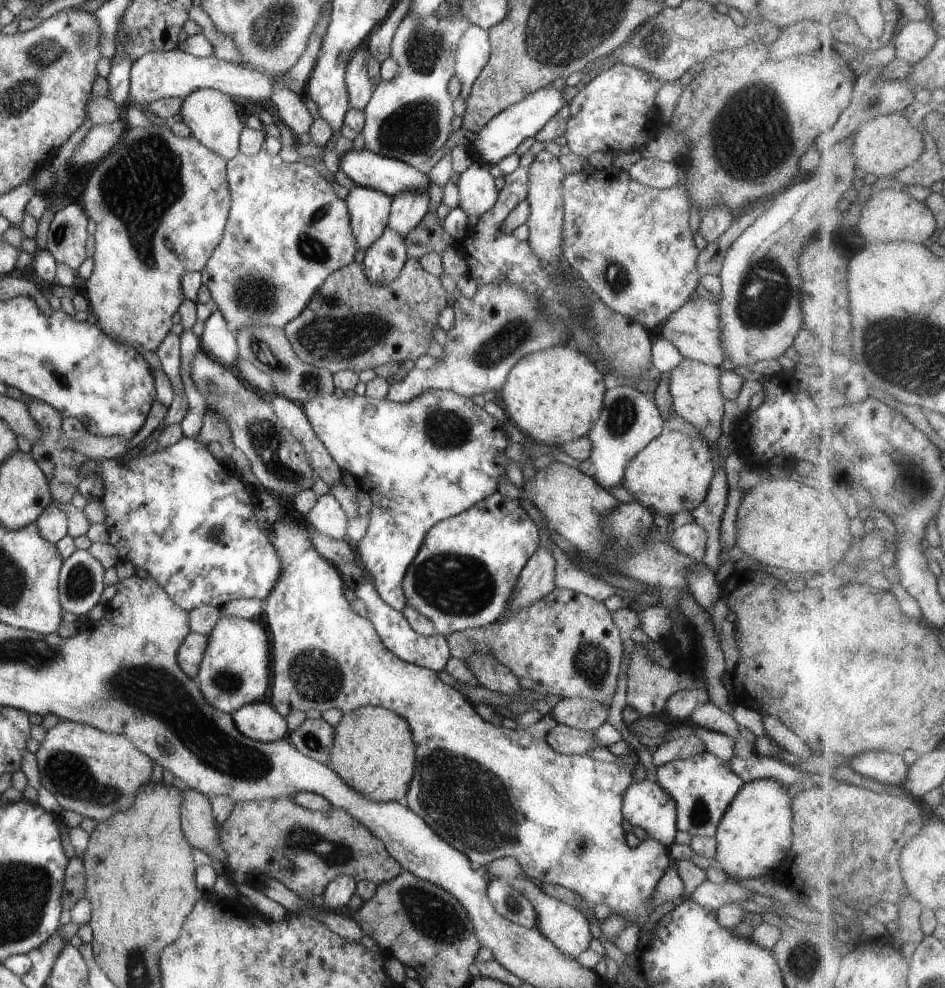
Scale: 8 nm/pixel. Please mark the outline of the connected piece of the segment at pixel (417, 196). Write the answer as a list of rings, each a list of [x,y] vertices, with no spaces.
[[[428,191],[398,193],[392,201],[388,227],[405,236],[424,218],[430,208]]]

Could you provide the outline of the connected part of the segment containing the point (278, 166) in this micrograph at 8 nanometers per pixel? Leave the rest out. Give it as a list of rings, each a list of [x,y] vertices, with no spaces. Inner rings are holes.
[[[262,149],[254,156],[248,156],[239,152],[234,158],[231,158],[227,162],[227,183],[229,184],[231,194],[231,207],[222,240],[201,270],[203,284],[209,288],[214,306],[222,312],[233,331],[252,325],[271,326],[282,329],[288,322],[294,320],[302,312],[303,308],[306,308],[306,304],[308,304],[312,295],[321,286],[322,282],[328,278],[329,274],[354,261],[354,254],[356,254],[359,248],[350,226],[346,201],[338,197],[338,194],[334,191],[334,186],[324,177],[320,176],[318,171],[313,167],[307,166],[302,161],[298,163],[286,162],[280,155],[273,156],[265,149]]]

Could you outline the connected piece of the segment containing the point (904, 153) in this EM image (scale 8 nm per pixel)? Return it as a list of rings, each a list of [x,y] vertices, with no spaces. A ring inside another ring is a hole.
[[[898,111],[867,122],[856,134],[855,155],[859,173],[892,176],[914,166],[926,152],[924,133],[905,111]]]

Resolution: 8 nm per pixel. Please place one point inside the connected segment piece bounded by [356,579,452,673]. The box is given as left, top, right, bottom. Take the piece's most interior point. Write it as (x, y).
(393, 628)

